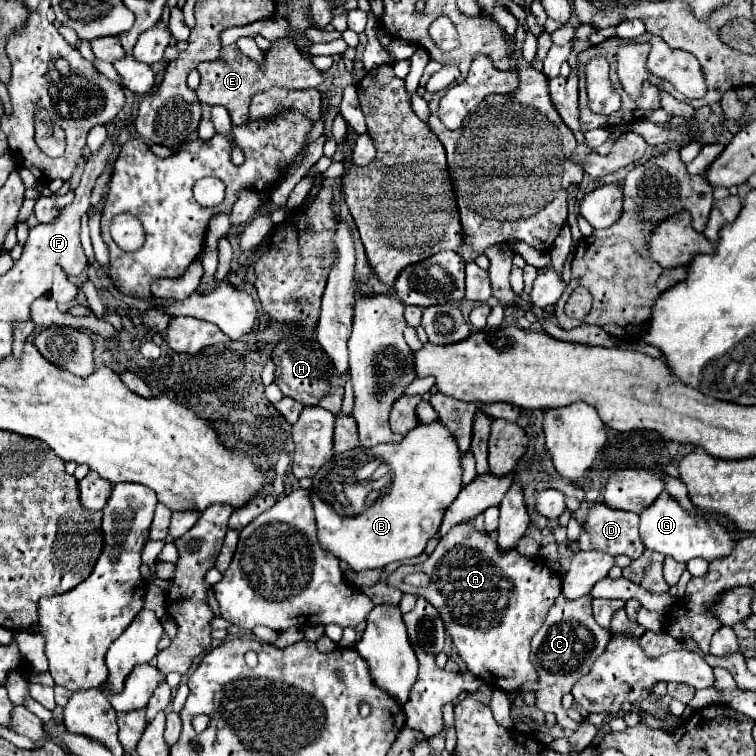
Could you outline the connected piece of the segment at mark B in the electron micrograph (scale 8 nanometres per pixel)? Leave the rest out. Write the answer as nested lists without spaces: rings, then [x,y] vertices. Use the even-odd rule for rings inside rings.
[[[433,422],[433,424],[419,424],[417,428],[413,428],[411,432],[405,434],[405,438],[399,442],[399,444],[377,444],[375,448],[353,448],[349,452],[343,452],[343,454],[335,454],[331,462],[327,462],[315,476],[313,476],[313,486],[311,486],[311,504],[313,504],[313,512],[315,512],[315,520],[317,520],[317,536],[319,536],[319,544],[323,550],[327,550],[329,554],[337,556],[339,560],[345,560],[349,564],[351,570],[355,572],[361,572],[361,570],[369,570],[369,568],[383,568],[391,562],[397,562],[397,560],[405,560],[405,558],[413,558],[413,556],[419,556],[425,548],[425,544],[429,542],[431,536],[437,534],[439,530],[439,524],[441,524],[441,518],[443,518],[443,512],[447,510],[447,506],[455,500],[455,496],[459,494],[461,490],[461,454],[455,446],[455,440],[451,438],[451,434],[447,434],[447,428],[441,424],[441,422]],[[349,484],[361,484],[363,486],[363,492],[365,492],[365,500],[359,502],[359,506],[363,506],[361,510],[347,510],[347,506],[351,506],[351,502],[347,502],[347,496],[345,496],[345,490]]]

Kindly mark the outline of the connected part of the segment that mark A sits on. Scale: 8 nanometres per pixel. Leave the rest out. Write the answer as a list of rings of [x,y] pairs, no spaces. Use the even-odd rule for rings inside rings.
[[[459,524],[459,526],[451,528],[449,534],[445,534],[439,540],[437,548],[429,554],[429,558],[423,564],[413,566],[413,570],[425,572],[431,578],[429,584],[421,586],[421,588],[405,584],[401,568],[395,570],[387,578],[387,582],[391,586],[399,588],[401,592],[421,594],[433,606],[437,606],[437,610],[445,622],[445,632],[451,638],[459,658],[467,666],[467,672],[471,672],[473,676],[477,676],[491,688],[497,688],[511,696],[523,698],[523,702],[529,708],[533,708],[535,692],[523,690],[525,682],[537,680],[537,672],[529,662],[529,644],[531,644],[531,638],[535,636],[535,632],[543,626],[545,616],[547,616],[549,608],[553,606],[555,598],[561,594],[561,576],[555,574],[541,558],[535,560],[535,558],[521,556],[515,548],[499,550],[499,544],[493,536],[489,536],[487,532],[475,530],[471,524]]]

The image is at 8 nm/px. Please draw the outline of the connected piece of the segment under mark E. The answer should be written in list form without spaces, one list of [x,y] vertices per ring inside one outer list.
[[[291,38],[275,40],[273,46],[263,54],[265,54],[263,62],[255,62],[241,52],[237,52],[235,56],[227,56],[227,52],[221,52],[217,60],[201,62],[197,66],[201,74],[201,84],[197,88],[199,102],[227,108],[233,124],[241,126],[247,122],[249,104],[255,94],[271,90],[271,88],[289,88],[289,90],[317,88],[324,81],[319,70],[311,62],[303,62],[303,56],[299,54]]]

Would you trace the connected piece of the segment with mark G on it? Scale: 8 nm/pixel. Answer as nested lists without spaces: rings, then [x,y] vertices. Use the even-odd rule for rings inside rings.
[[[663,492],[661,498],[655,500],[651,506],[647,506],[639,516],[641,516],[639,534],[643,546],[647,550],[655,550],[665,556],[673,556],[677,562],[689,562],[691,558],[697,556],[713,560],[729,554],[731,546],[735,544],[729,530],[715,517],[703,513],[698,513],[695,518],[689,516],[667,492]]]

